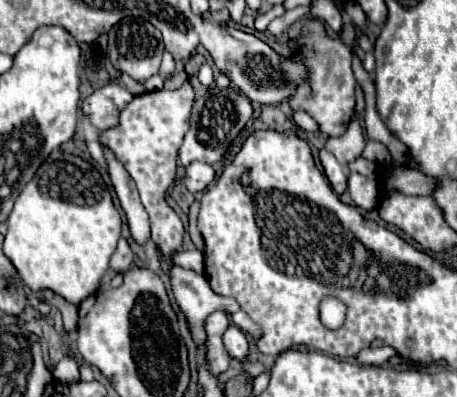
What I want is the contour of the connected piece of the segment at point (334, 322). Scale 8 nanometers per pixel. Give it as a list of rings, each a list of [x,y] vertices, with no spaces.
[[[324,297],[320,303],[320,321],[331,330],[340,329],[344,325],[346,305],[336,297]]]

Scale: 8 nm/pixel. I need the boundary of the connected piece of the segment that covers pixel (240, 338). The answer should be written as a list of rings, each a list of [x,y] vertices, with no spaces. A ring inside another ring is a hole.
[[[230,323],[228,329],[224,331],[222,343],[224,343],[224,349],[226,349],[228,357],[238,357],[240,361],[244,357],[248,357],[248,339],[246,339],[246,333],[240,327],[236,327],[234,323]]]

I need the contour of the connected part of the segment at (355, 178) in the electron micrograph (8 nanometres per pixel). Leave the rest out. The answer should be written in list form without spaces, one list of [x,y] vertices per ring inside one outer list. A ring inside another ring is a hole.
[[[352,171],[348,177],[348,193],[352,201],[366,211],[378,205],[378,183],[356,171]]]

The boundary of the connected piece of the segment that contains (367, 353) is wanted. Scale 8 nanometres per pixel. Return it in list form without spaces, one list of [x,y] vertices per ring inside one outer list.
[[[384,345],[384,347],[378,347],[378,349],[362,349],[362,351],[356,355],[356,359],[358,359],[360,363],[366,363],[366,365],[382,365],[382,363],[386,363],[392,355],[396,355],[396,351],[394,351],[392,347],[388,347],[388,345]]]

